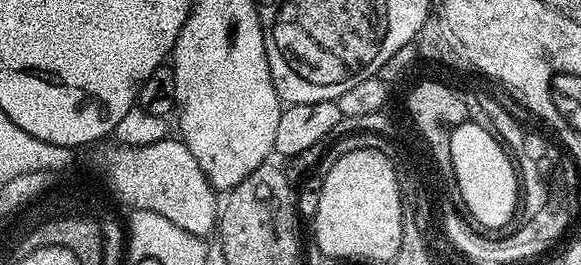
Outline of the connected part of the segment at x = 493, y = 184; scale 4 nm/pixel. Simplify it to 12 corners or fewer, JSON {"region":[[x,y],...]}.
{"region":[[479,121],[451,133],[452,178],[481,229],[519,207],[518,168]]}

